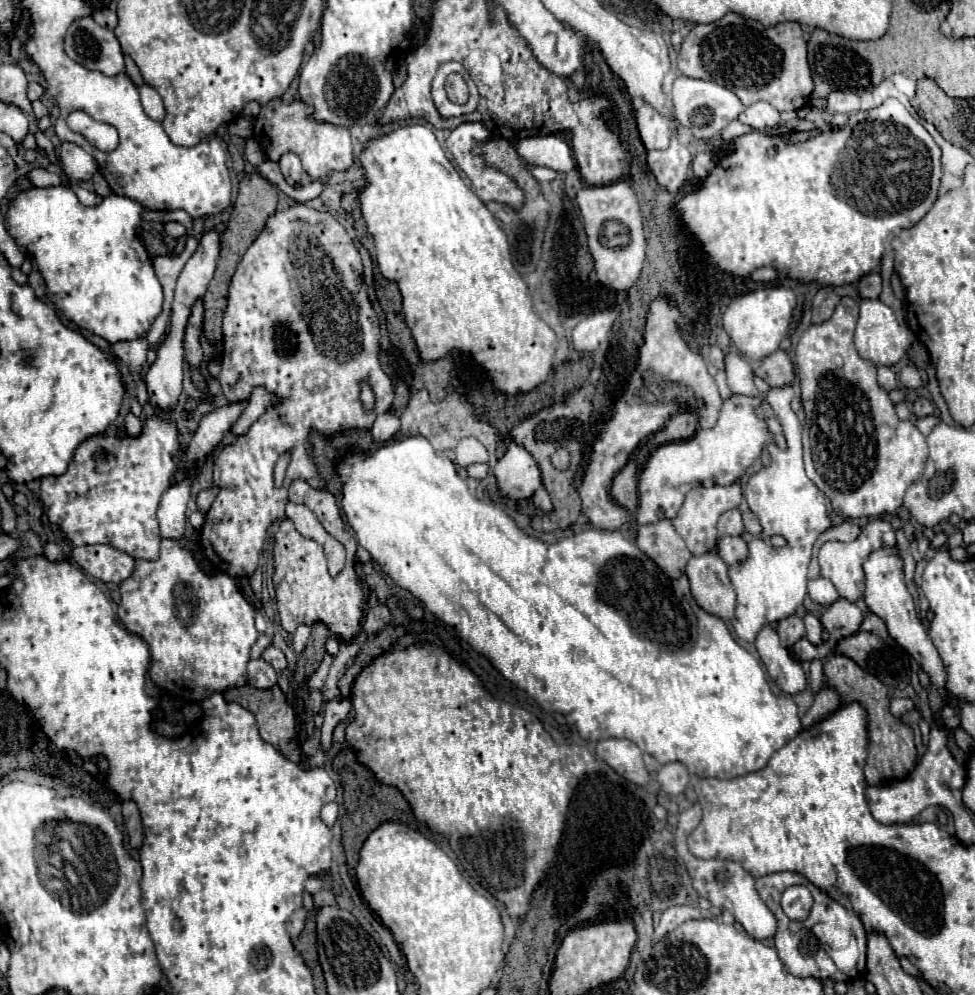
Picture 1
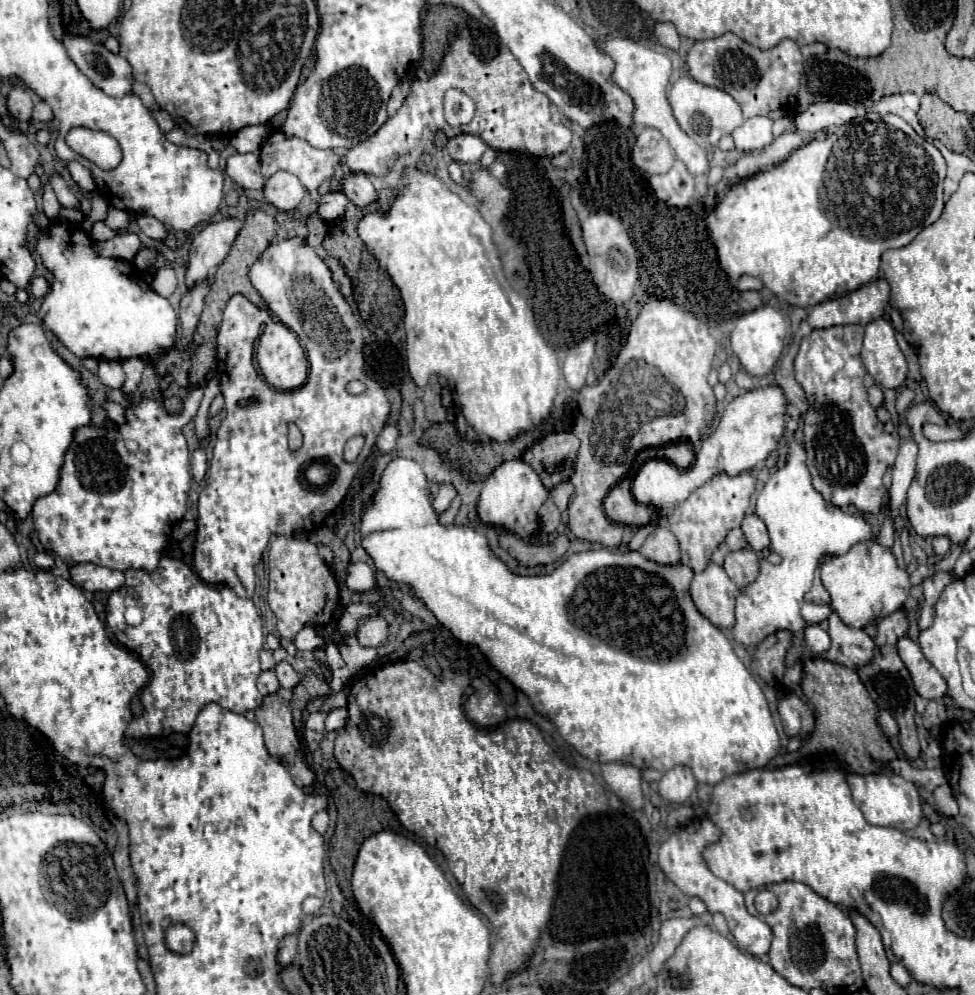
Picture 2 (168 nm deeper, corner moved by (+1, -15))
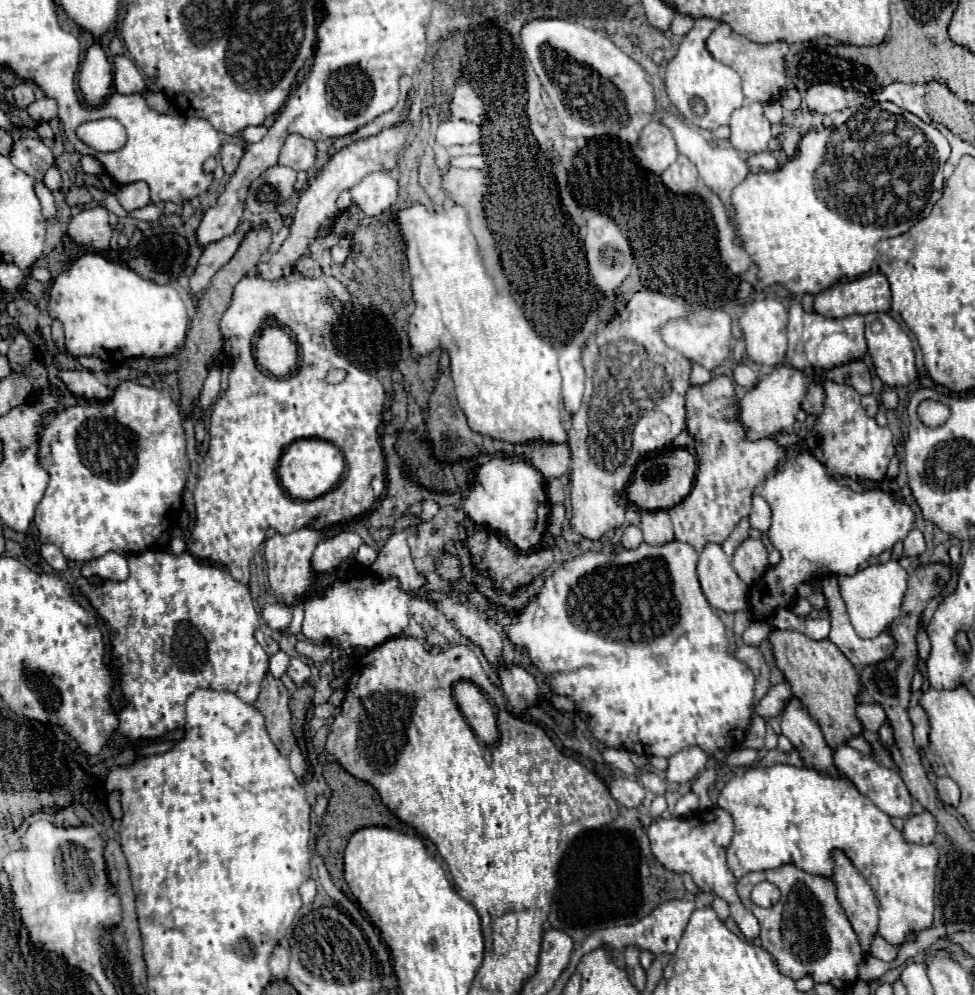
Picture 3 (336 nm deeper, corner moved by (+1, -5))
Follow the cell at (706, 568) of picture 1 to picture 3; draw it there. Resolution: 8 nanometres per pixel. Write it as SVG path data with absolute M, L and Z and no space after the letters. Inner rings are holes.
M708 543L702 549L698 577L704 595L714 609L736 613L750 607L750 587L736 575L730 559L724 555L718 543Z

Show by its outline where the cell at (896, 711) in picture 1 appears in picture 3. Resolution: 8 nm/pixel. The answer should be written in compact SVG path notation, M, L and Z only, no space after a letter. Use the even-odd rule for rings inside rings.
M858 705L856 717L862 723L862 727L868 731L878 731L886 721L886 713L880 705Z

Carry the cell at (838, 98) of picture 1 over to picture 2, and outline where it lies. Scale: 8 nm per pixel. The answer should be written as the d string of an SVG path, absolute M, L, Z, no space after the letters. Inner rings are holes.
M814 103L794 117L796 129L816 133L834 125L844 125L856 117L856 109L848 103Z

